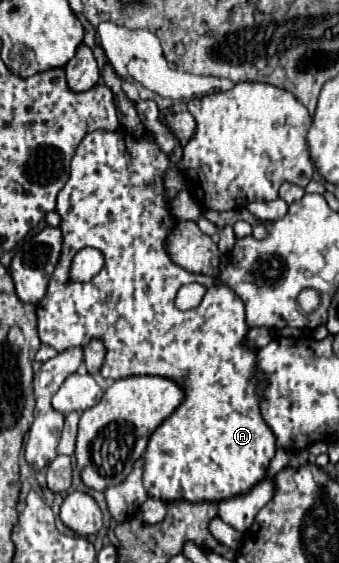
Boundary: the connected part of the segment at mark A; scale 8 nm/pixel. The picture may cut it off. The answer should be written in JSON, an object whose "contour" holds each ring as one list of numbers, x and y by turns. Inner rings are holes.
{"contour":[[119,129,119,131,93,131,89,135,83,137,81,145,77,147,73,159,71,159,71,171,69,171,69,181,65,183,65,187,61,189,59,197,57,197,57,211,61,215,61,231,63,231,63,253,61,253,61,259,51,275,51,281,49,281,49,289,47,289,47,295,43,297,43,301,37,303,37,319,39,319,39,339,51,347,55,347,57,351,67,351,71,347,77,347,77,345,87,345,89,339,103,339,105,347,107,347,107,357,105,357,105,367,101,367,101,375,105,379,121,379,121,377,129,377,129,375,163,375,167,373,167,377,175,379,183,389,185,389,185,401,177,407,177,411,165,419,157,429,155,433,151,435,149,439,149,445,147,445,147,451,143,455,145,459,145,473,143,473,143,485,147,489,147,493,155,499,161,499,161,501,175,501,175,499,185,499,185,501,191,501,191,503,199,503,199,501,223,501,223,499,229,499,229,497,235,497,235,495,245,495,249,489,253,489,259,481,265,479,267,475,267,469,269,469,269,461,273,459,275,455,275,435,273,431,269,429,269,425,263,421,261,417,261,409,259,409,259,391,261,391,261,385,257,385,257,367,255,367,255,351,243,347,243,339,247,335,247,323,245,323,245,307,241,303,241,299,237,299,237,295,233,293,231,287,227,285,219,285,213,277,205,277,205,275,195,275,195,273,189,273,181,267,177,267,167,251,165,251,165,239,169,235,169,231,175,227,177,219,171,217,169,213,169,207,167,207,167,199,165,199,165,191,163,191,163,175,165,171,169,169,169,157,163,155,153,139,151,133,147,133,145,137,141,139,135,139,131,133,127,133,125,129],[83,247,95,247,99,251,103,251,105,255,105,265,103,269,89,281,89,283,67,283,69,281,69,267,71,267,71,261,75,257,75,253],[185,283,201,283,207,287,207,293,203,297,203,301,199,303,199,307,195,309,189,309,189,311,179,311,173,303,177,291,181,285]]}

